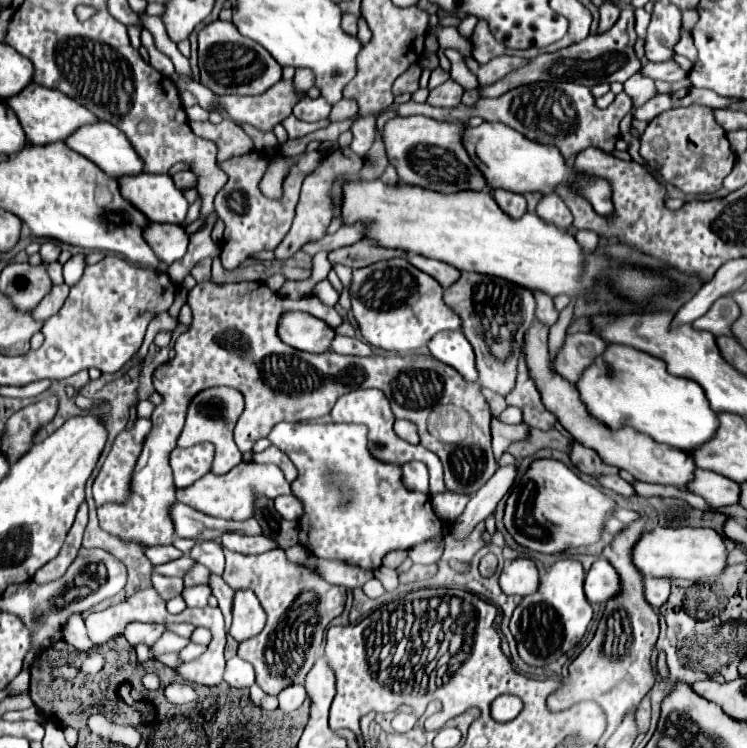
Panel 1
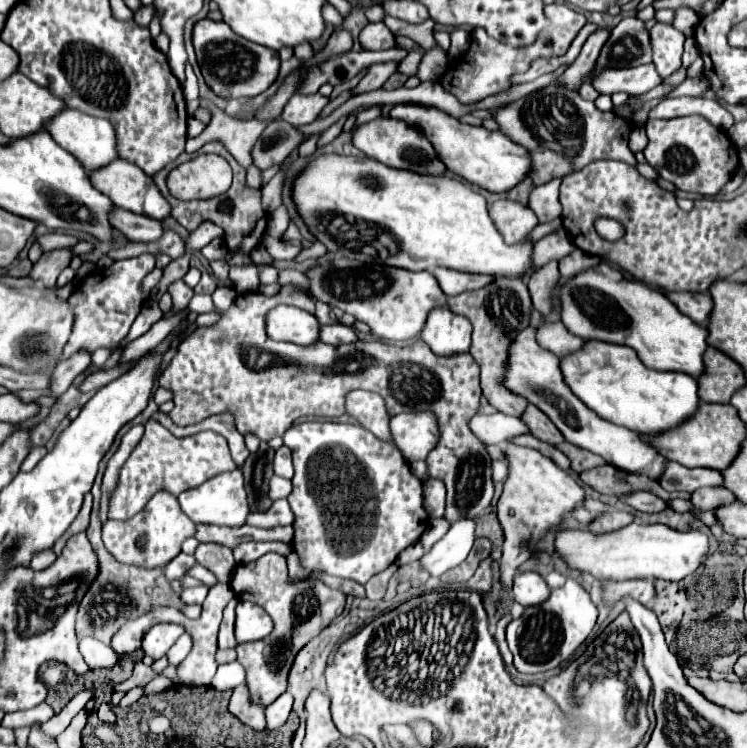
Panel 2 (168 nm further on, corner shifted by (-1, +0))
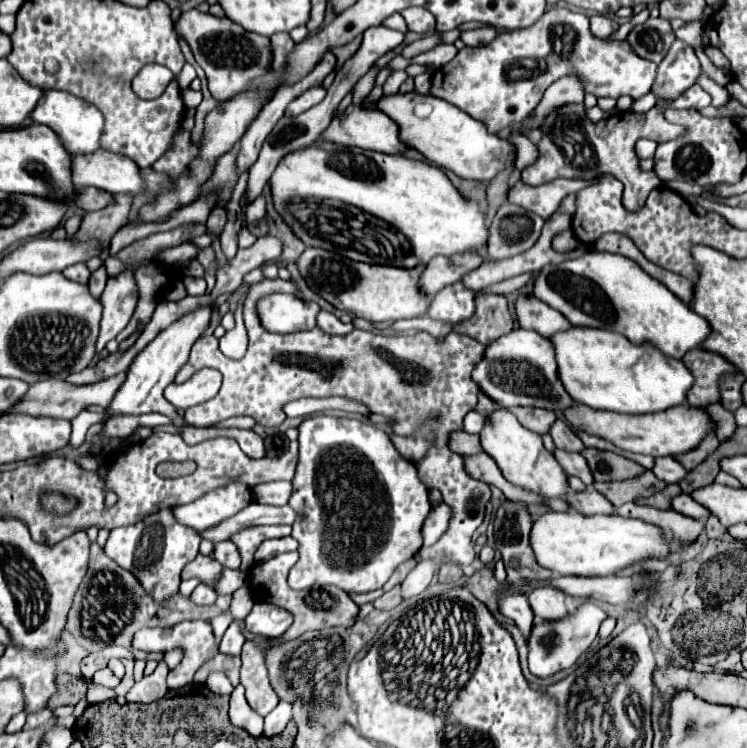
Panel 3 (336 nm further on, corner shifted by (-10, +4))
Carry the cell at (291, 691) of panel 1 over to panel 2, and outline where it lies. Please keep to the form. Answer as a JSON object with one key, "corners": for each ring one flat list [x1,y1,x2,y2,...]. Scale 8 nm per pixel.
{"corners":[[281,694,273,704,265,708,265,720,267,720,267,730,277,730,283,726,289,718,293,706,293,696,291,694]]}

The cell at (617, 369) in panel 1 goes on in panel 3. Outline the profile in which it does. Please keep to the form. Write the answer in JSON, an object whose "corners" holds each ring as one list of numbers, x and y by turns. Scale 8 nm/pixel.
{"corners":[[578,328,552,336,556,348,558,376,568,394,594,410,610,410,618,414,652,414,686,402,686,394,694,384,694,376,684,362,658,354,652,346,634,346,622,334,610,330]]}

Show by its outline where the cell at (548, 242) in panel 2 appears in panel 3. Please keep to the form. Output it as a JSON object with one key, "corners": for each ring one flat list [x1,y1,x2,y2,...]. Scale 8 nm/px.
{"corners":[[532,272,522,274,522,276,514,276,514,278,510,278,510,280,504,280,504,282,500,282,500,284,494,284,494,286,490,286,490,288,481,290,475,295,475,297,485,293,516,294,516,292,518,292,522,286,526,286,532,278,534,278,534,274,532,274]]}

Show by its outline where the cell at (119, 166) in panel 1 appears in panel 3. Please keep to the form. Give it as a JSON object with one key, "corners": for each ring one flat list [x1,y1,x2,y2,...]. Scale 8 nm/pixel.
{"corners":[[46,90,42,96,42,102,38,102,38,108,30,114,34,122,38,124,46,124,48,128,52,128,60,138,64,148,70,154,94,154,96,150,100,150,100,138,102,138,102,126,104,126,104,118,102,114,88,102,68,94,68,92,58,92,58,90]]}

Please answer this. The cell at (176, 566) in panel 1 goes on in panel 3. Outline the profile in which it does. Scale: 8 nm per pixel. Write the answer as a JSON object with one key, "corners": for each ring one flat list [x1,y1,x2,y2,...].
{"corners":[[224,568,222,574,218,576,218,582,214,582,214,588,218,590,218,594,234,594,244,584,248,584,248,574,246,572]]}

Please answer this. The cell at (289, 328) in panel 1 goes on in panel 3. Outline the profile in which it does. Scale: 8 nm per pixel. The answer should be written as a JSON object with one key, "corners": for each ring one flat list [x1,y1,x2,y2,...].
{"corners":[[270,294,258,302,258,316,268,332,302,332,316,328,320,306,292,294]]}

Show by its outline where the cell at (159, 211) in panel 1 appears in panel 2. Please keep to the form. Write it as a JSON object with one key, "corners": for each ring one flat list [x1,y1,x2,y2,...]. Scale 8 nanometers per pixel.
{"corners":[[121,158,109,162,107,166,101,166,101,170,93,170,89,174,89,180,99,192,107,194,115,206,121,206,121,208,125,208,129,212,145,214,145,216,155,218,155,220,165,220,169,216,169,212,171,212,167,200,161,196,155,182,151,180,151,176,147,176,141,168,137,168,135,164,125,162]]}

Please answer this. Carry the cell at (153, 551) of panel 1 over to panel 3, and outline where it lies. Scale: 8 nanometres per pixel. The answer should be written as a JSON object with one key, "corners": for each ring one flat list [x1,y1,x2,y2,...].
{"corners":[[198,554,190,564,186,564,184,566,184,570,182,570,182,578,186,580,186,578,200,578,202,582,206,582,206,584,214,584,214,580,218,578,218,574,220,574,220,570,222,570,222,566,212,558,212,556,204,556,204,554]]}

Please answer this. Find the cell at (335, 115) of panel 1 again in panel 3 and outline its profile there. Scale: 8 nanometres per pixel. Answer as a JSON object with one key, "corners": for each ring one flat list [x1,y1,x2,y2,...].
{"corners":[[434,34,434,36,424,36,424,38,420,38,420,40,412,42,412,44,408,44,400,54,402,54,404,58,414,58,414,56,418,56,418,54,422,54,422,52,434,48,436,44,438,44,438,34]]}

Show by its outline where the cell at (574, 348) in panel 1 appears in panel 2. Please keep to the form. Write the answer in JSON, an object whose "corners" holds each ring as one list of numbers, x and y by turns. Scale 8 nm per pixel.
{"corners":[[545,322,537,328,537,342,541,344,541,348,557,354,557,356,565,356,575,352,577,348,581,348,581,344,585,340,569,334,569,330,565,330,563,322]]}

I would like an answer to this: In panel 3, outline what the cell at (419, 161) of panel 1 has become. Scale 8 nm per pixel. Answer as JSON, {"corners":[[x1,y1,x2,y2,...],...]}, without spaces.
{"corners":[[348,106,344,114,340,114,332,120,332,124,328,126,326,134,322,134,322,138,336,142,336,144,358,146,358,148,366,148,366,150,384,152,384,154,404,154,406,150,410,150,400,140,400,126,392,118,388,118,380,110,366,110,362,106]]}

